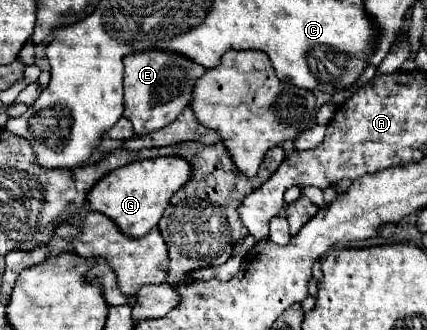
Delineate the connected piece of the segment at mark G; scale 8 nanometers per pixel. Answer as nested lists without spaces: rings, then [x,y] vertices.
[[[157,157],[129,163],[107,173],[89,191],[87,201],[91,211],[107,215],[127,237],[147,235],[161,219],[171,195],[189,181],[189,163],[177,157]]]

